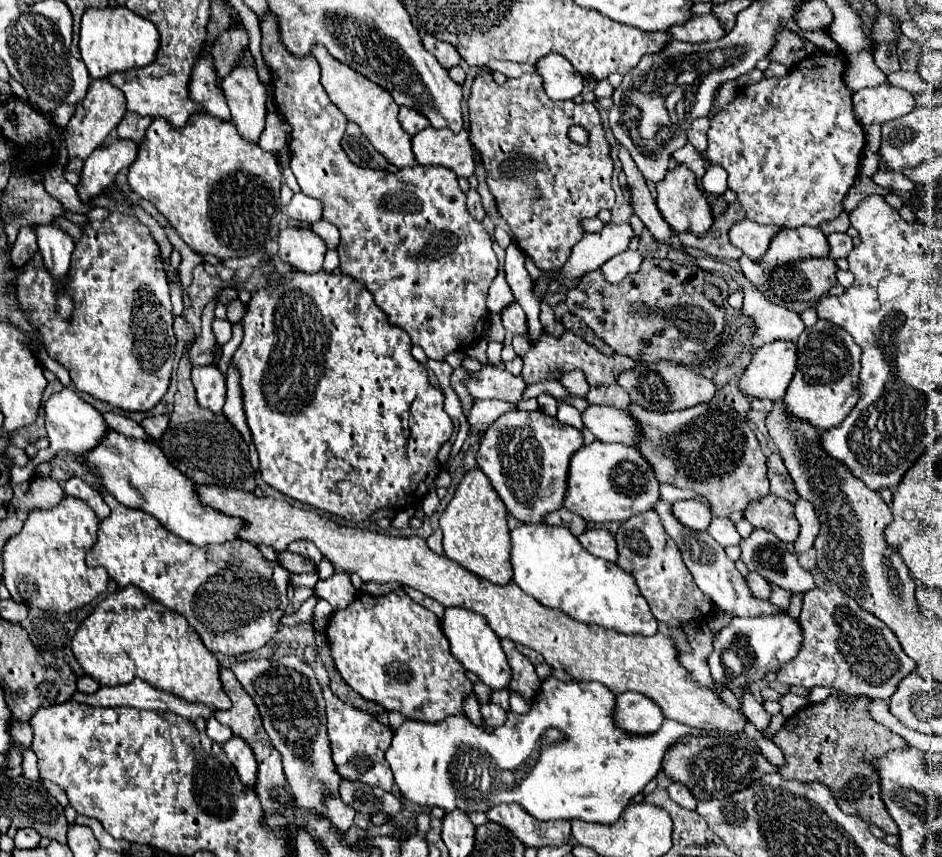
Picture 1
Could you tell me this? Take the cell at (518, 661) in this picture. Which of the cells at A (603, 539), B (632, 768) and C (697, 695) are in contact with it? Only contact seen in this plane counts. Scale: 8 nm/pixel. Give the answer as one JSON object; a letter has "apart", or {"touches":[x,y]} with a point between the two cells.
{"A":"apart","B":{"touches":[538,691]},"C":{"touches":[509,640]}}

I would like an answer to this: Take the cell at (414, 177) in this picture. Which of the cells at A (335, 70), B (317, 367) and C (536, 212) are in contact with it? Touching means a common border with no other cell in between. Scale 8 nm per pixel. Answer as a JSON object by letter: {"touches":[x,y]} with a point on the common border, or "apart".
{"A":{"touches":[325,89]},"B":{"touches":[377,305]},"C":"apart"}

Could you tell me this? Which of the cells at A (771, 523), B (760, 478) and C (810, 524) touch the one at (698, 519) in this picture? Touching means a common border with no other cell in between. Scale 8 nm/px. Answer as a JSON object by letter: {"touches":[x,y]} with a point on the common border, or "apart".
{"A":"apart","B":{"touches":[709,508]},"C":"apart"}

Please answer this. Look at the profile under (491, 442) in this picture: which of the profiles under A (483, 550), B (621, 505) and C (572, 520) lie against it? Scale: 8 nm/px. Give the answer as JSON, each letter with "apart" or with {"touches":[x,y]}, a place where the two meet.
{"A":{"touches":[494,489]},"B":{"touches":[566,473]},"C":{"touches":[552,512]}}

